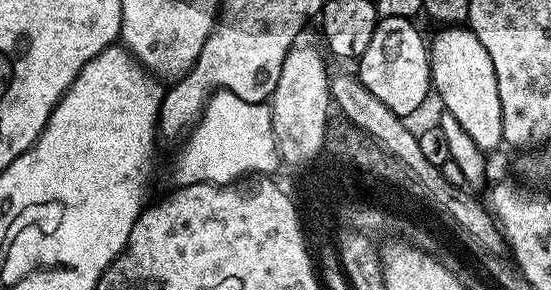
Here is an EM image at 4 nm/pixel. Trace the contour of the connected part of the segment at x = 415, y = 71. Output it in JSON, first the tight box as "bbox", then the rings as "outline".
{"bbox":[356,17,432,118],"outline":[[[386,17],[379,19],[376,30],[372,34],[372,42],[368,42],[368,50],[359,56],[356,61],[356,74],[388,110],[392,110],[398,116],[410,118],[410,115],[426,100],[426,95],[431,95],[432,85],[430,83],[430,49],[428,40],[422,37],[420,29],[414,25],[415,21],[408,17]]]}

